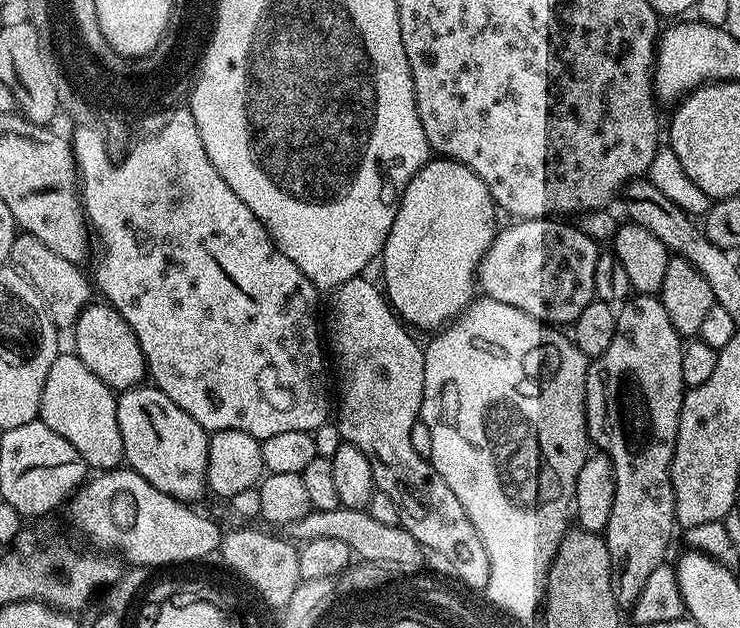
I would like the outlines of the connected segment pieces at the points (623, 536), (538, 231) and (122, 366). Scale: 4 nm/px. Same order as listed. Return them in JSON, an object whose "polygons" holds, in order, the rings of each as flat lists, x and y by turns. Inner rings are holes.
{"polygons":[[[636,294,619,305,616,314,616,329,614,338,610,341,610,346,600,356,595,357,589,363,586,382,584,383,584,417,588,423,588,438,593,445,596,444,601,453,607,454,610,462,614,466,614,506,610,506,610,522,604,529,602,535,610,550,610,566,612,567,612,589,614,598,621,609,628,610,636,603,636,599,646,586,646,580,650,574,662,563,665,563,668,552,668,543,672,540,672,531,677,531,676,523,676,503,674,502,674,486,672,485,672,459,676,449,676,439,678,438,678,422,682,414,682,402,686,391,682,382,682,350,685,341,674,330,674,322,670,322,670,314,666,314,666,306,660,301,656,294]],[[545,218,543,220,516,220,508,222,508,224,499,229,495,238,490,242,490,246,486,250,486,254,480,263,480,269,477,272,478,288,481,293,490,298,494,298,498,302,506,302,506,306,514,306,518,310,522,310,526,314,530,314,530,318,540,320,543,324,551,324,553,326,570,326,578,318,578,314,582,314,582,310,586,310,586,306,595,297,594,290,594,266,598,266,598,258,600,257,602,248,592,237,587,236,583,230,575,223,564,224,560,218]],[[89,303,88,307,80,311,80,317,71,329,70,335,76,343,74,354,82,358,82,362,86,362,86,366,90,366,90,370,94,370,94,374,98,374,98,378,102,378,102,382,106,382,110,389,123,390,143,385,148,364,144,361,142,346,138,346,134,330,130,330,126,318,122,318,122,314,118,314,111,304,96,303]]]}

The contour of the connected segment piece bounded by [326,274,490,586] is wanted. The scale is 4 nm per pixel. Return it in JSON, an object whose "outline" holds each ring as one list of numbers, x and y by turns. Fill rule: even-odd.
{"outline":[[364,274,355,276,334,289,331,293,332,317,326,320,330,356,336,359,336,372,340,375,340,435,347,443,358,446,362,454,366,454,370,470,374,470,378,491,389,496,394,506,398,506,400,527,407,530,420,543,421,548,429,553,437,552,456,571,462,583,487,585,490,558,486,558,486,546,482,546,482,538,478,538,474,522,466,518,462,502,458,502,454,490,446,486,442,474,438,474,435,466,427,459,420,457,410,442,411,428,420,420,424,393,424,348,393,312,383,291,377,285,375,288,366,277]]}

